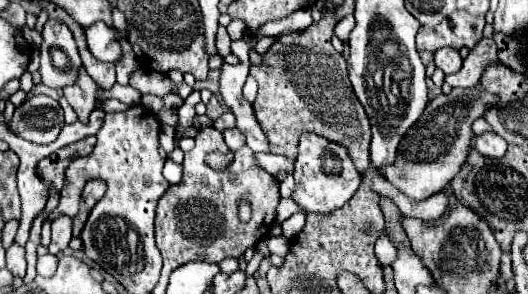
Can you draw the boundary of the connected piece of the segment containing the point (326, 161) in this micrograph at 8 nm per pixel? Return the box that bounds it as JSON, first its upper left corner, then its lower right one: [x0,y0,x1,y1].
[292,133,362,213]

